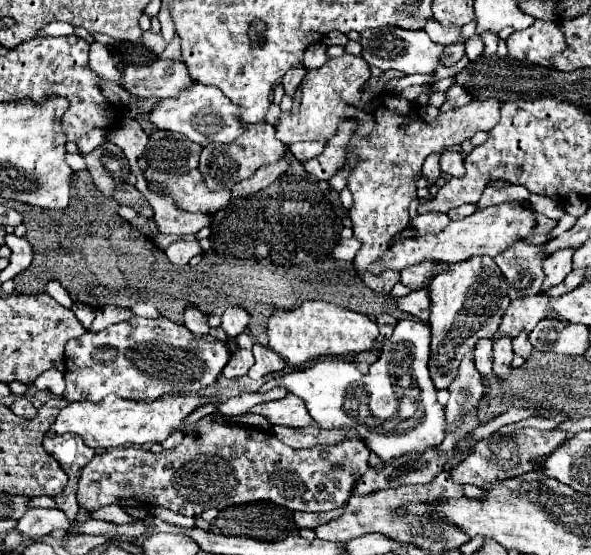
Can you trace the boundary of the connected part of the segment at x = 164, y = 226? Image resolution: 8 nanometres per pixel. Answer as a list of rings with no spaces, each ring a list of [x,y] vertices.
[[[148,191],[146,199],[150,201],[150,205],[154,209],[154,219],[158,223],[160,233],[194,235],[202,227],[208,227],[210,221],[212,221],[210,215],[178,211],[178,207],[174,207],[174,203],[170,203],[170,199],[166,199],[166,195],[162,197],[162,195],[156,195],[156,193]]]

